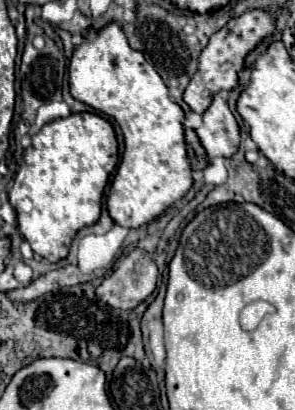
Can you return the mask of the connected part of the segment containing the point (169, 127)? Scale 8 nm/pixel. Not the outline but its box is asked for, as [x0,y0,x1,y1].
[69,23,191,229]

